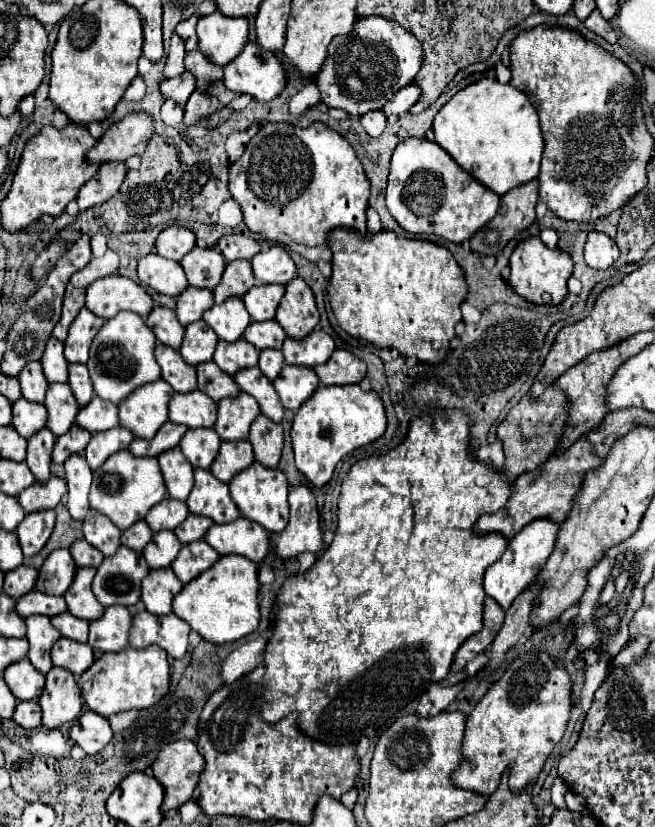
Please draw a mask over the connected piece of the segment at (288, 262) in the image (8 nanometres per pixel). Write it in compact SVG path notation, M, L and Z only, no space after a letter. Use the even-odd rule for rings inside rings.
M273 245L271 249L257 253L251 259L251 265L253 265L253 275L255 275L257 283L281 283L281 285L287 285L297 273L293 259L279 245Z

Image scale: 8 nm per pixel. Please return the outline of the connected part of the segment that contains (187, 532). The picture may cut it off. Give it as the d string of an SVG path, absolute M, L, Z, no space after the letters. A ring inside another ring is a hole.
M189 515L177 529L175 529L175 535L179 537L181 543L191 543L191 541L197 541L197 539L203 539L207 529L213 525L211 519L207 517L201 517L201 515Z

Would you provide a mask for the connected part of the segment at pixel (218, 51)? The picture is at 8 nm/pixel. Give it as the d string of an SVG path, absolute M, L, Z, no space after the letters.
M221 11L203 15L197 21L199 51L217 65L227 65L247 43L247 19L225 17Z

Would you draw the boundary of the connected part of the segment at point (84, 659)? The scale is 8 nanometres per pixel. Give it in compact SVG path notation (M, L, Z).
M61 637L51 649L51 659L55 667L63 667L73 675L81 675L93 663L93 649L87 643L77 643Z

